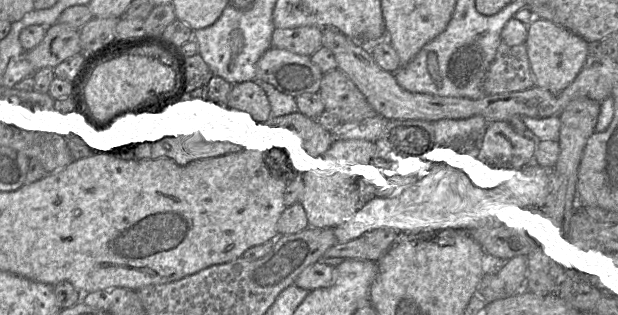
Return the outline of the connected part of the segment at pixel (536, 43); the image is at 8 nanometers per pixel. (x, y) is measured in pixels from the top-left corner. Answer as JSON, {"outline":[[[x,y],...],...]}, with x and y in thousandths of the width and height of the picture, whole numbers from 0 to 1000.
{"outline":[[[864,60],[853,98],[850,143],[866,273],[895,298],[906,295],[929,260],[951,200],[953,140],[914,89],[879,60]]]}

